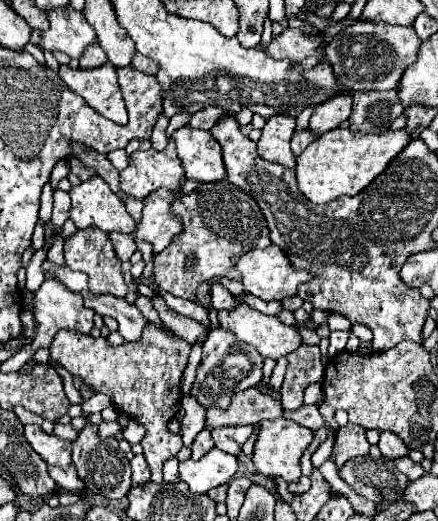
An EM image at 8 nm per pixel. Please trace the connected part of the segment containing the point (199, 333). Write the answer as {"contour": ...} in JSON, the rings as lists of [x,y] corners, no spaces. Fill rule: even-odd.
{"contour":[[[161,296],[151,298],[151,302],[153,302],[153,308],[159,312],[161,322],[163,322],[167,328],[171,328],[171,332],[175,332],[177,336],[181,336],[183,340],[189,340],[191,344],[195,344],[195,342],[203,342],[203,340],[207,338],[207,330],[203,328],[203,324],[199,324],[197,320],[185,318],[185,316],[177,314],[177,312],[173,312],[173,310],[165,304],[165,300],[163,300]]]}

